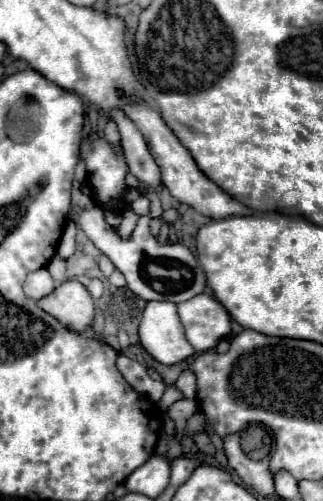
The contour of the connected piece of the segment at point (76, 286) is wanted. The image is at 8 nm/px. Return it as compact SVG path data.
M66 281L58 285L48 297L38 301L38 307L76 333L90 329L96 313L92 295L78 281Z

